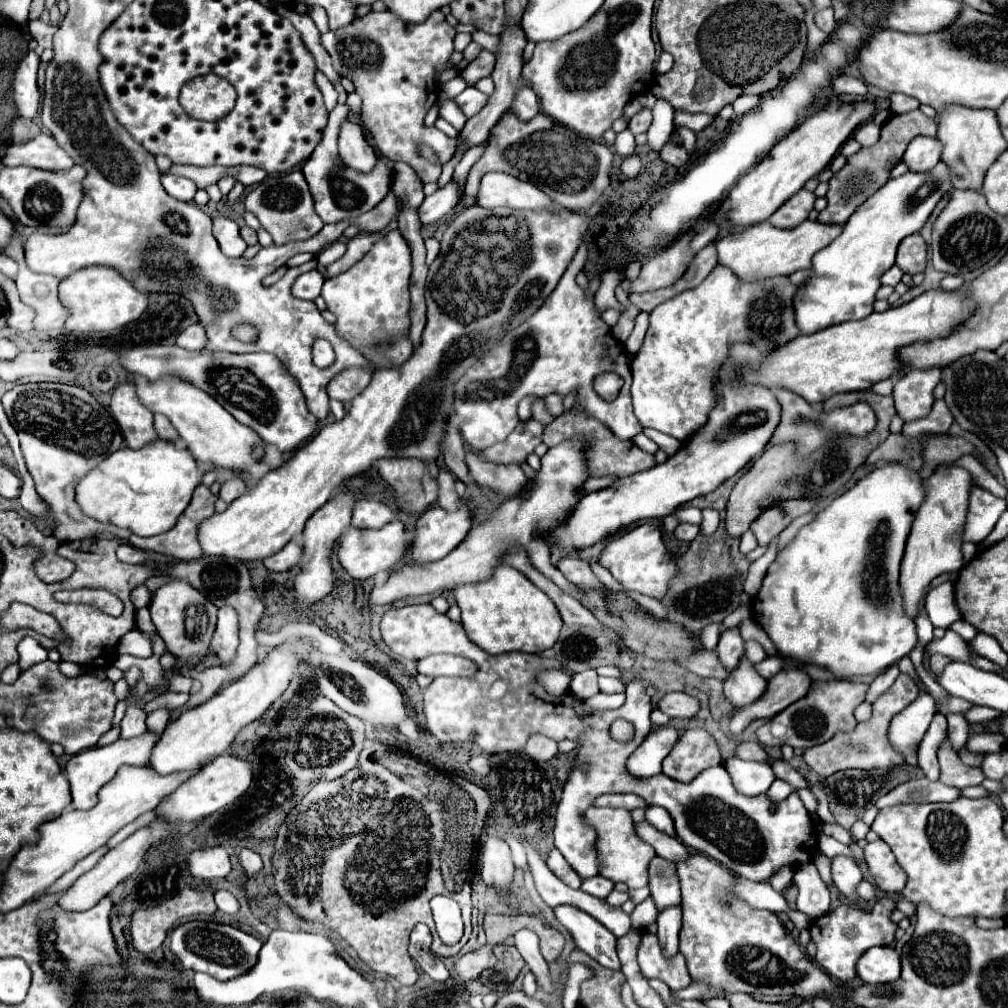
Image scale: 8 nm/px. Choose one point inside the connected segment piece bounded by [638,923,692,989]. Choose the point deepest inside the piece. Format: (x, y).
(673, 972)

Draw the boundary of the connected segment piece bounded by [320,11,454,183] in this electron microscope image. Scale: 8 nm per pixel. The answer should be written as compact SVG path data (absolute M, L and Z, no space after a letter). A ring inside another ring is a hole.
M392 11L368 13L354 19L348 27L340 31L328 31L320 37L324 49L332 57L332 65L342 77L348 77L356 93L362 97L360 119L370 131L380 153L390 161L408 163L422 183L438 181L442 165L450 161L454 153L454 139L446 137L436 127L427 127L424 119L428 109L436 101L436 81L434 73L448 69L448 59L452 55L452 35L450 27L440 11L434 11L424 23L406 23ZM418 145L430 145L440 163L430 165L428 161L418 161Z

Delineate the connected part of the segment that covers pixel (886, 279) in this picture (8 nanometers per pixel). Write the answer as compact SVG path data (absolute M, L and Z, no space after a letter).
M894 265L892 269L888 269L888 271L880 277L880 283L882 283L882 285L892 285L892 287L894 287L894 285L902 279L902 275L904 275L904 273L900 271L900 267Z

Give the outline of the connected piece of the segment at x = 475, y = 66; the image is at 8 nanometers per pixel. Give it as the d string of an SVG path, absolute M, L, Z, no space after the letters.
M482 49L480 55L478 55L478 57L476 57L476 59L474 59L474 61L460 73L460 75L468 81L468 85L476 85L478 79L488 77L488 75L494 71L494 65L496 65L496 57L494 57L494 53Z

